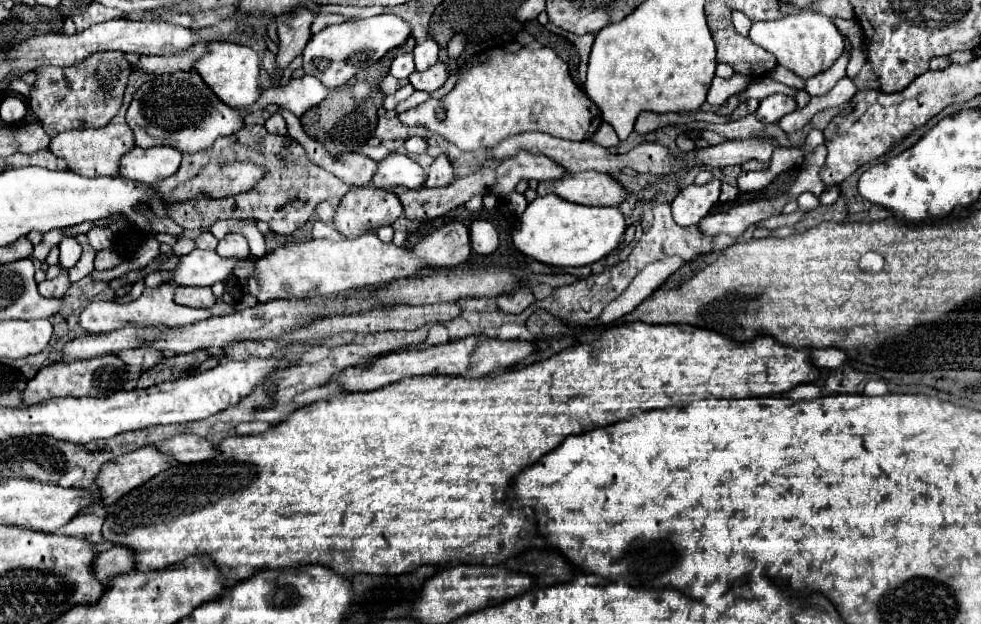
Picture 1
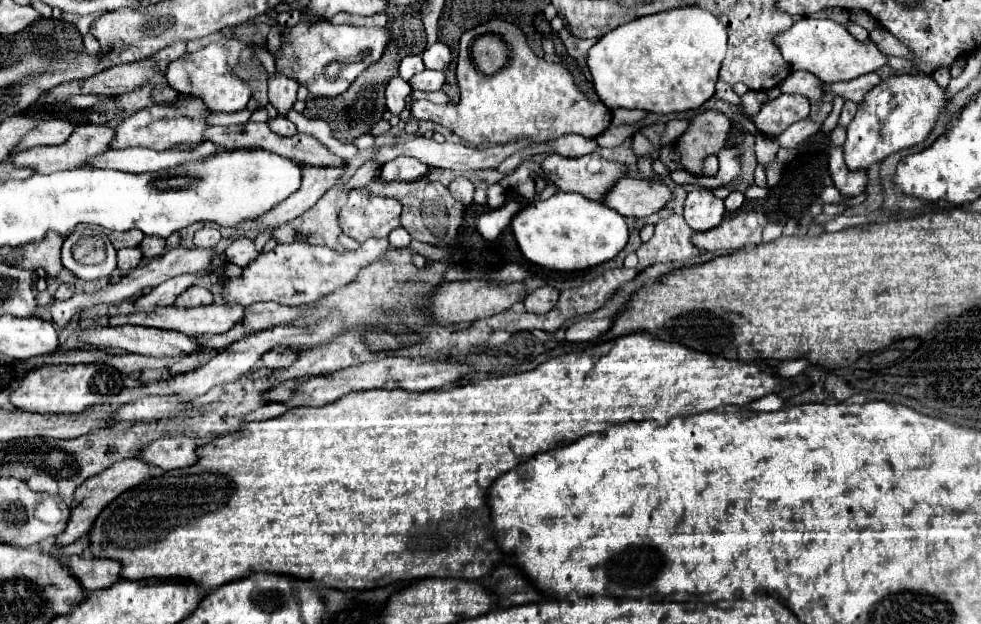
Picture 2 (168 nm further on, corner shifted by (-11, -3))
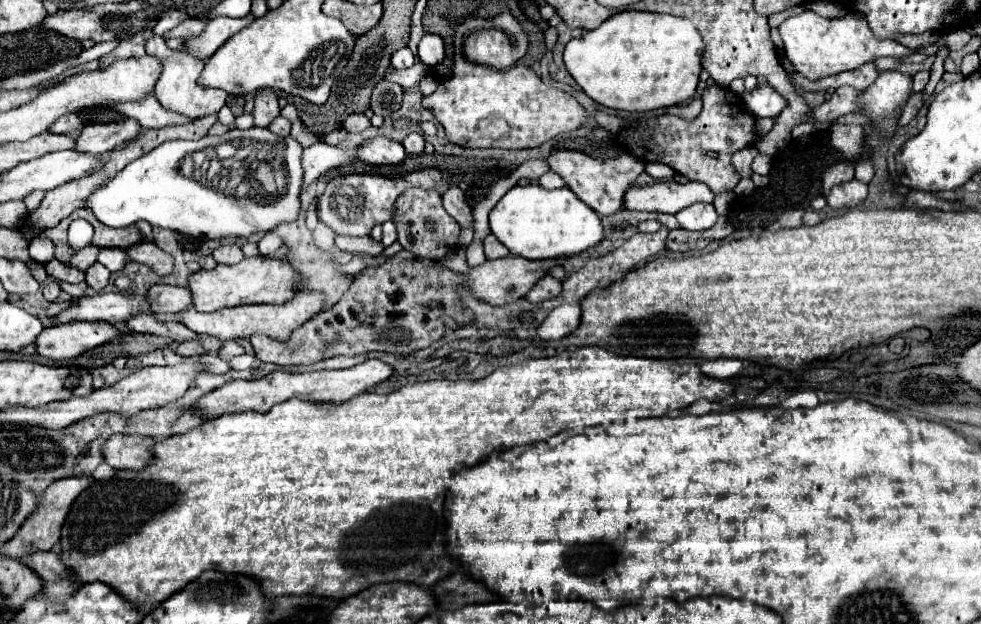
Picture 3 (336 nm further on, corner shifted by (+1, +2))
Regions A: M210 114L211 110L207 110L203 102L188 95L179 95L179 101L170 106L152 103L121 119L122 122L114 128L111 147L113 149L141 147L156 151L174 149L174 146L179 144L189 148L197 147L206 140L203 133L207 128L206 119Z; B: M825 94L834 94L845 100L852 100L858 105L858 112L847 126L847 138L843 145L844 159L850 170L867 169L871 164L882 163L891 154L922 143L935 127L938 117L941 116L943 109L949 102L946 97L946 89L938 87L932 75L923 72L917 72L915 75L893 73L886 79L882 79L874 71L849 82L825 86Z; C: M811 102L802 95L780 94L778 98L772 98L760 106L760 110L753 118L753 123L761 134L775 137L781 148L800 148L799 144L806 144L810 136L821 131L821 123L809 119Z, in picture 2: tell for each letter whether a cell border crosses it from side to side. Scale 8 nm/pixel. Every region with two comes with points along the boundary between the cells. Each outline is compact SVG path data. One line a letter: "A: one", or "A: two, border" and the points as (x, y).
A: one
B: two, border (883, 79), (874, 85), (858, 104)
C: two, border (808, 119), (794, 121), (775, 137)

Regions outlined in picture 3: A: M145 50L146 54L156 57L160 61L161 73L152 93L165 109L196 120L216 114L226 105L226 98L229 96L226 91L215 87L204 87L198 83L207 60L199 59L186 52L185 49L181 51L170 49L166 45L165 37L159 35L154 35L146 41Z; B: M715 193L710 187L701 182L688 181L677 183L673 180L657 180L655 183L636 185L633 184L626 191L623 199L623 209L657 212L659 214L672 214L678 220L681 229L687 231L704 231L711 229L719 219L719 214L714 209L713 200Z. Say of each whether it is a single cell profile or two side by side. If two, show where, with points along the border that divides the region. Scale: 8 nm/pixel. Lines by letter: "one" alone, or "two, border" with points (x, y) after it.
A: one
B: two, border (712, 203), (693, 202), (673, 214)

